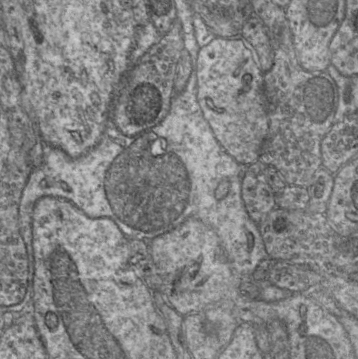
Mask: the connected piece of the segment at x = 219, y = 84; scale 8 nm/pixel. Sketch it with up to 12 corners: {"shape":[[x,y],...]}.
{"shape":[[241,37],[199,48],[198,104],[225,152],[258,160],[263,74]]}

